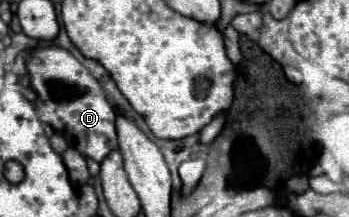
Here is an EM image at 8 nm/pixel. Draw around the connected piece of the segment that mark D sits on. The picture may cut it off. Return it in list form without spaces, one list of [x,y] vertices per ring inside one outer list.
[[[50,45],[28,51],[26,67],[32,77],[32,89],[38,93],[34,105],[40,121],[50,123],[84,157],[92,157],[98,163],[112,149],[118,149],[116,113],[106,101],[100,83],[88,73],[88,69],[82,63],[78,63],[66,49]]]

